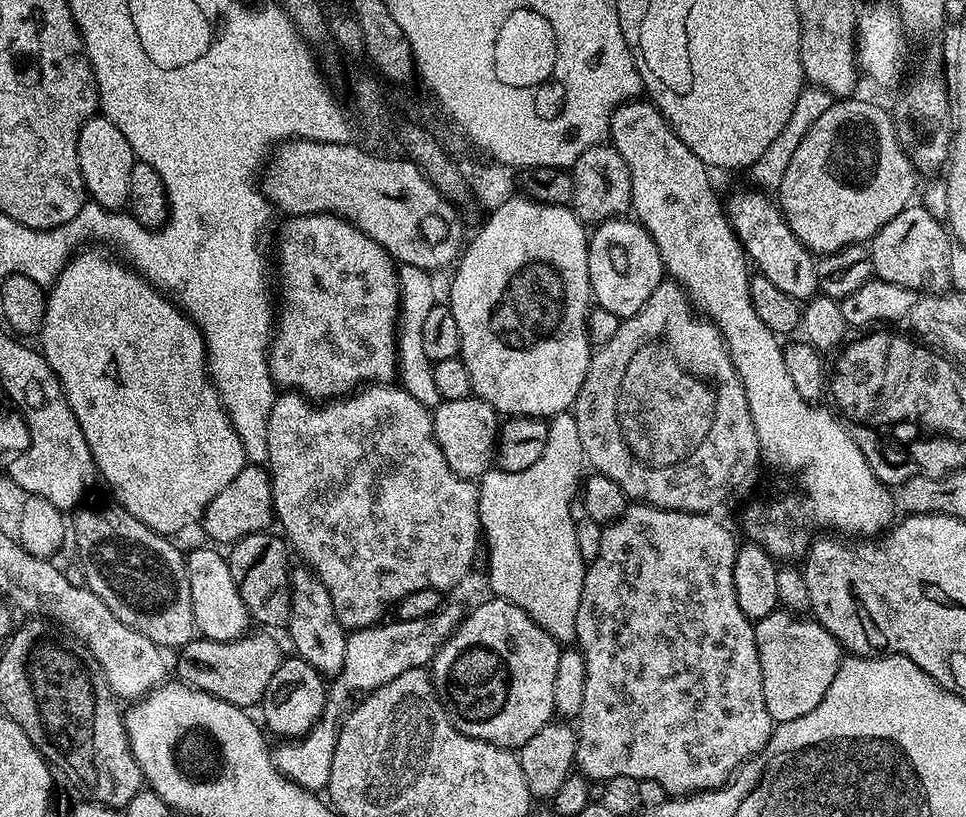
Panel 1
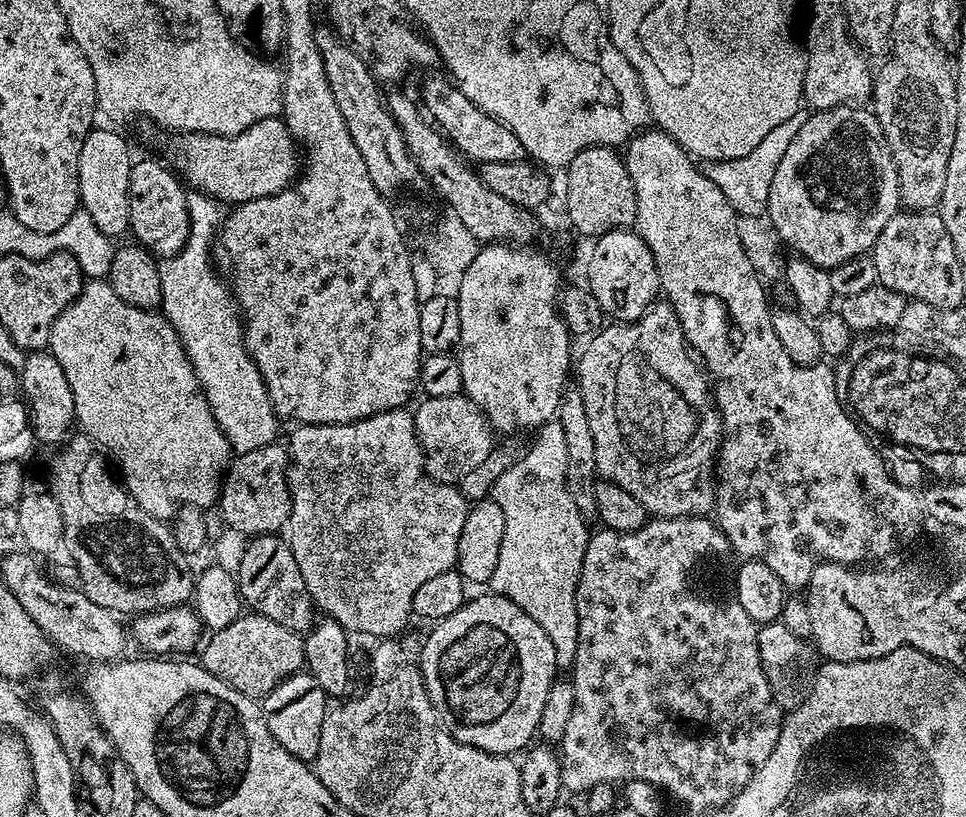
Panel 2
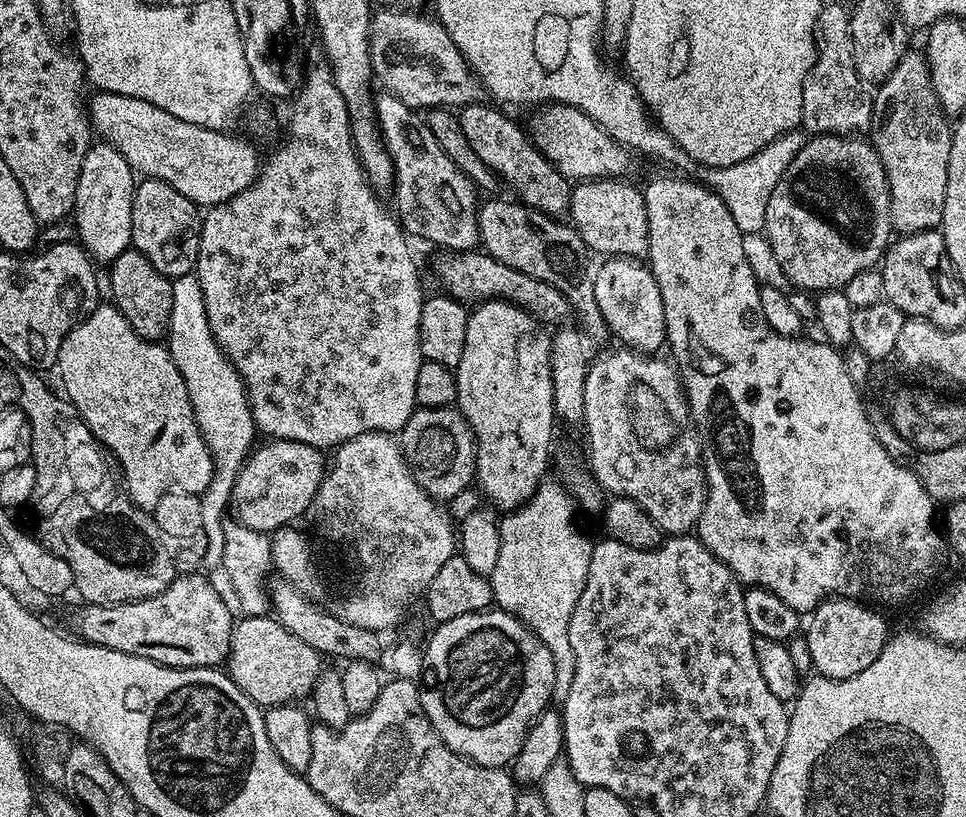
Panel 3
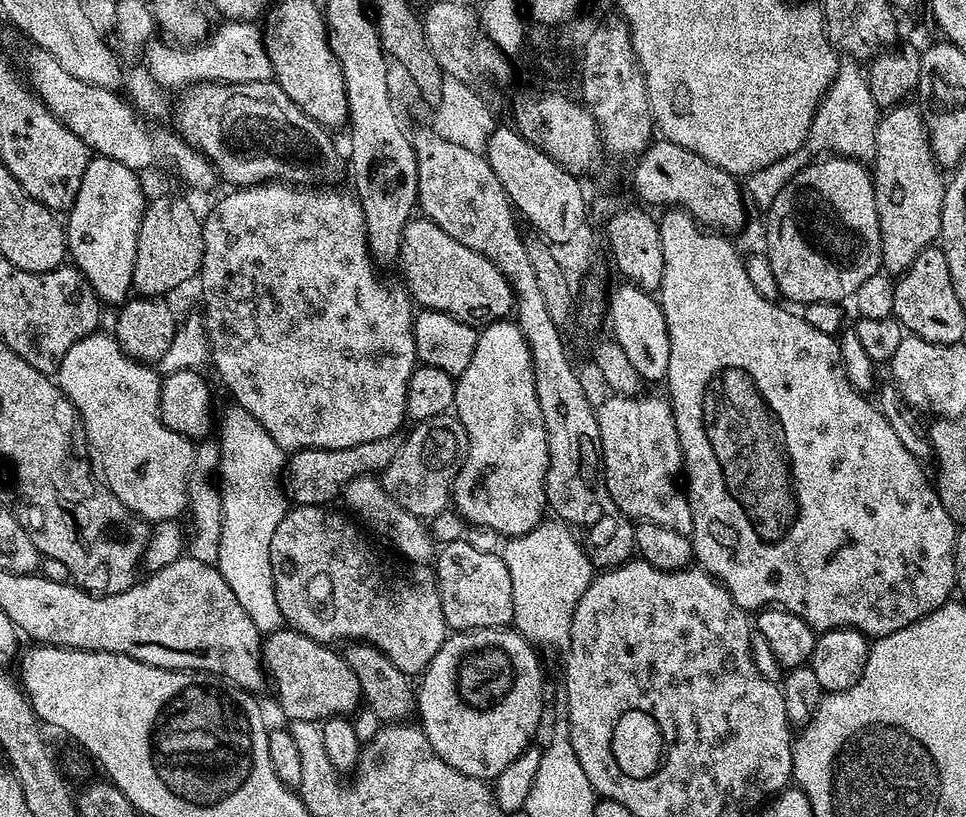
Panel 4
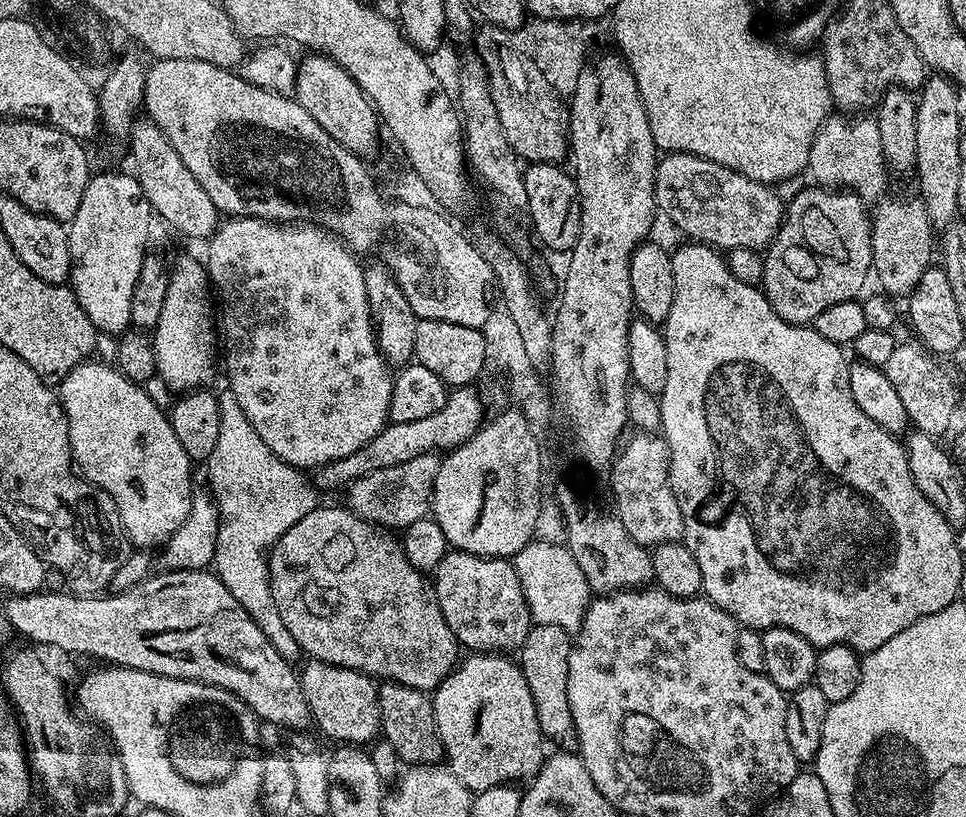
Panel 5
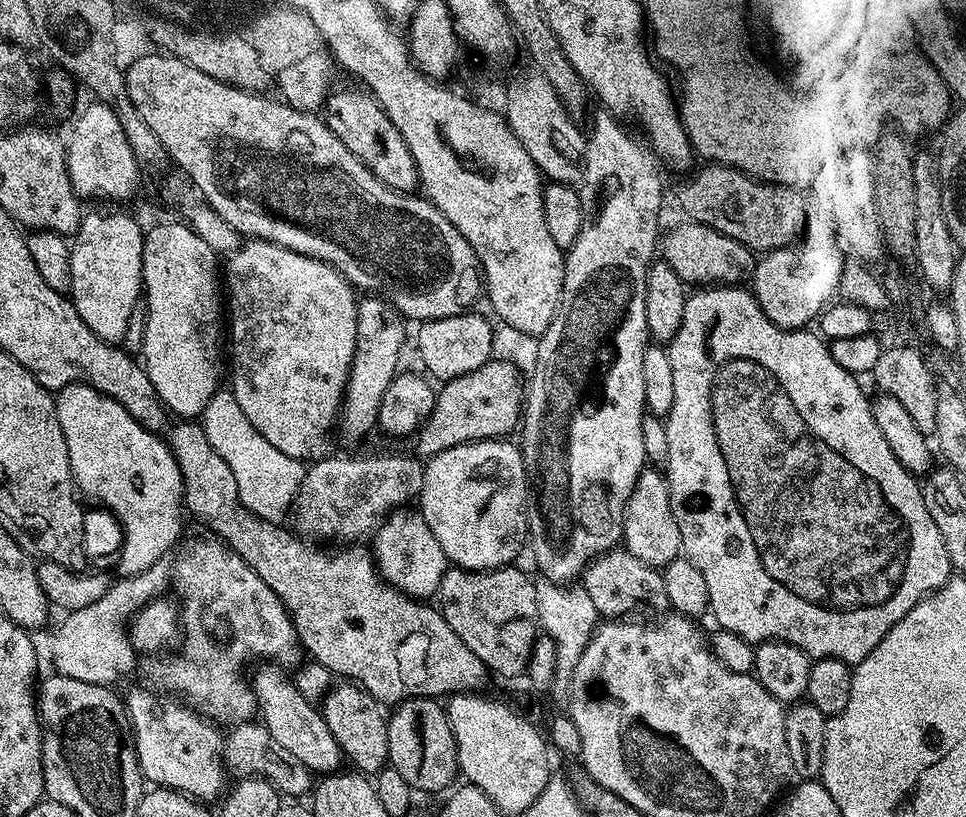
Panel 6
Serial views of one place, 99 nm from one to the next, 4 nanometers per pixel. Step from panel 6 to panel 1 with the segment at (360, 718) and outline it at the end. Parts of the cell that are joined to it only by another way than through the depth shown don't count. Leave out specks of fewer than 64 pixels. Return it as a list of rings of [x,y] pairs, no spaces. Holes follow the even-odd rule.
[[[252,630],[236,640],[192,639],[179,649],[176,672],[180,676],[177,677],[242,709],[247,709],[248,704],[259,705],[270,686],[270,678],[274,678],[274,670],[278,670],[282,653],[279,642],[268,633],[271,631],[256,631],[260,632]]]

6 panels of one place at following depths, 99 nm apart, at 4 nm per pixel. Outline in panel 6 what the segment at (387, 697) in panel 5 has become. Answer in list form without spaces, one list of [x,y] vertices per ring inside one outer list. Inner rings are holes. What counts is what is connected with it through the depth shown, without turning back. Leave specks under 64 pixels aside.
[[[409,696],[401,704],[395,705],[388,717],[388,737],[390,738],[388,764],[402,774],[402,778],[406,780],[411,789],[417,793],[440,792],[443,788],[451,789],[457,783],[455,780],[456,776],[458,780],[460,763],[458,762],[456,739],[454,730],[448,721],[445,705],[439,699],[430,696]]]

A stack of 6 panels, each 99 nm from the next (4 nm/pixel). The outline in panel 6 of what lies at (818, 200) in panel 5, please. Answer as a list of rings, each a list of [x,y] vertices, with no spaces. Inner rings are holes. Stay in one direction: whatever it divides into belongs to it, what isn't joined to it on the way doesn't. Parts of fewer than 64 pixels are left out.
[[[803,240],[761,255],[755,261],[750,277],[753,298],[758,306],[762,306],[766,318],[770,318],[770,322],[779,328],[807,329],[811,325],[808,323],[812,319],[813,323],[840,291],[840,279],[846,267],[846,259],[840,253],[841,245],[832,240]]]

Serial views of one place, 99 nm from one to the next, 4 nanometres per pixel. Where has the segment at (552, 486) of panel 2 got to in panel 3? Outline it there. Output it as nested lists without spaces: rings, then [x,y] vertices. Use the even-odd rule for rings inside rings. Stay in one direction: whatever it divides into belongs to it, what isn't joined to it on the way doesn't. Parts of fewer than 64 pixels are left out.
[[[558,482],[541,483],[527,504],[499,521],[501,549],[490,575],[495,607],[518,617],[554,658],[552,700],[563,702],[574,682],[574,649],[570,646],[570,614],[586,586],[593,541],[572,521],[574,501]]]

